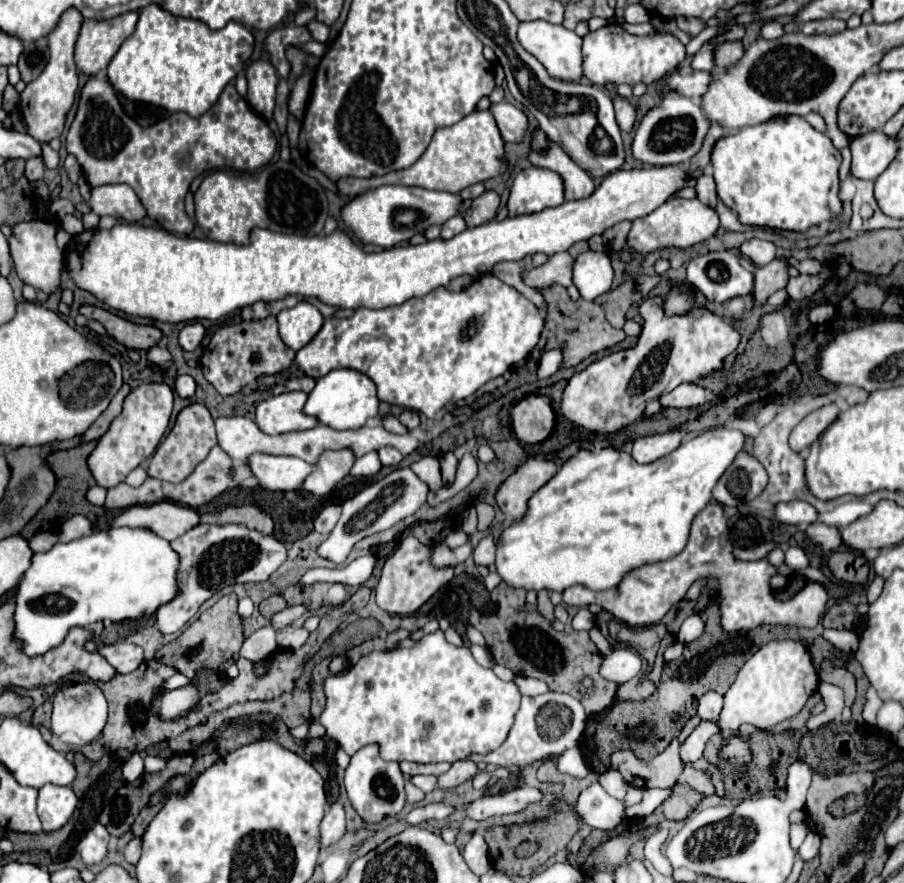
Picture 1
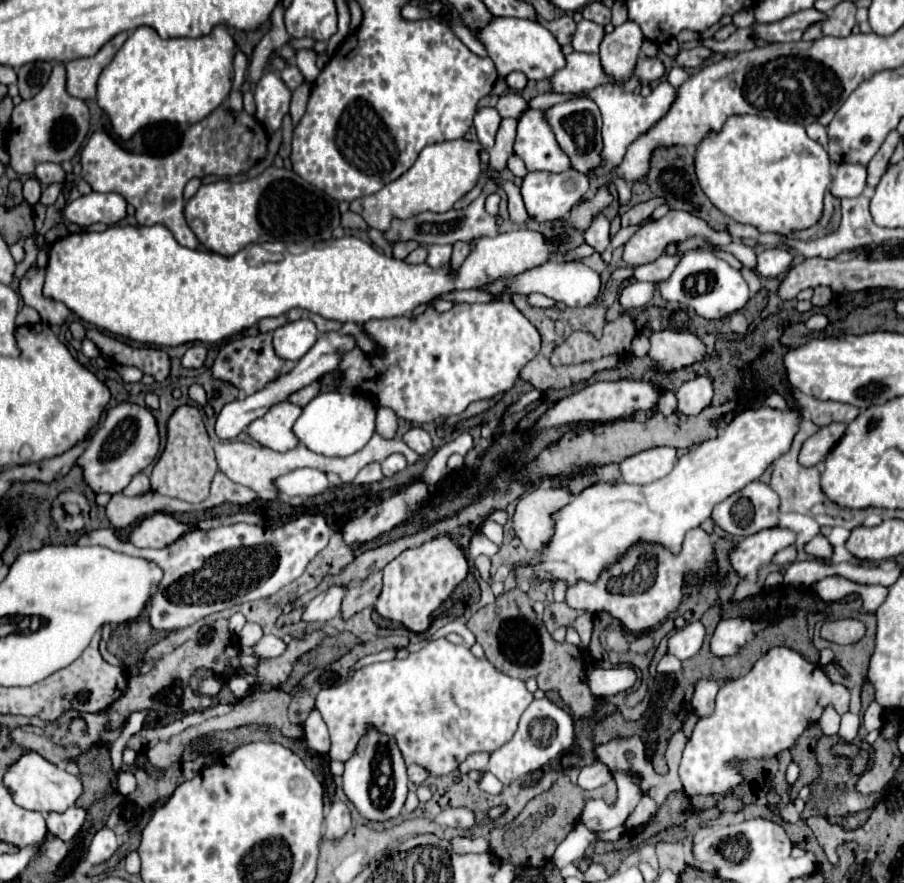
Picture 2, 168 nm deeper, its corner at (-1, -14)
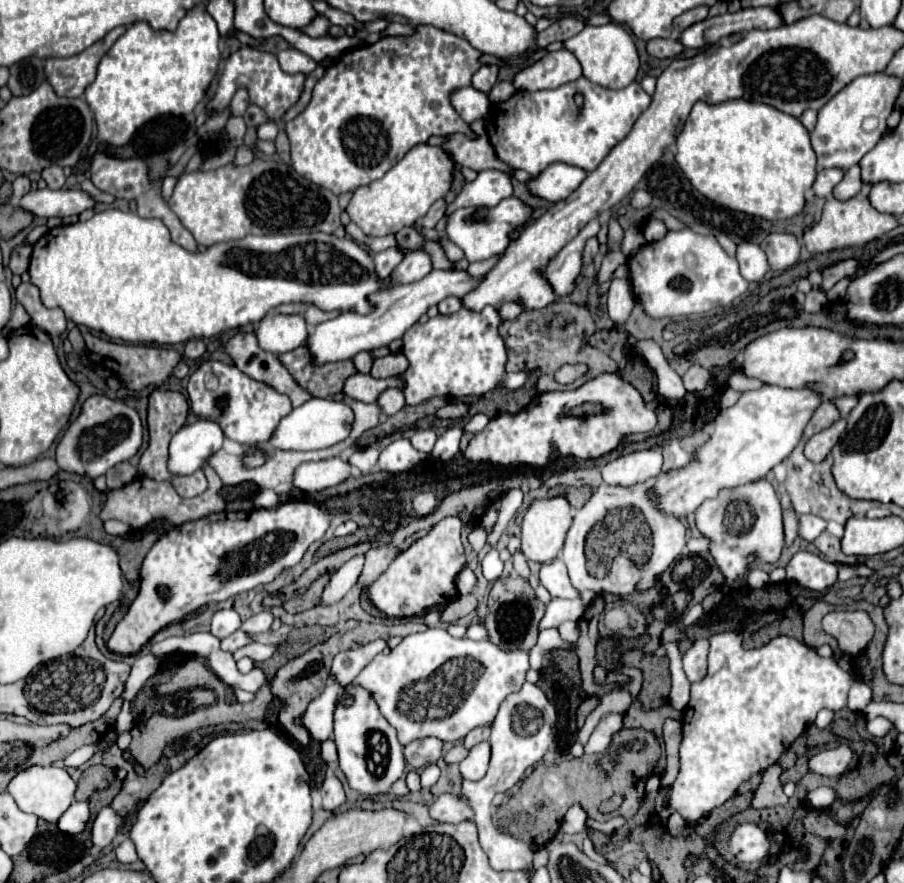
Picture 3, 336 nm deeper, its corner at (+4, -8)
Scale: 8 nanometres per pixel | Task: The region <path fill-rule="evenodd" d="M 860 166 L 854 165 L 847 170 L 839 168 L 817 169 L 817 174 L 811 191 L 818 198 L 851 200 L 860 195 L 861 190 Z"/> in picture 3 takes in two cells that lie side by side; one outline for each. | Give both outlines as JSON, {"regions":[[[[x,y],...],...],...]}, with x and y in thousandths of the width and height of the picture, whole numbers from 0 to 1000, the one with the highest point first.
{"regions":[[[[941,188],[934,193],[934,199],[930,206],[924,211],[920,223],[931,228],[941,227],[951,221],[952,210],[951,188]]],[[[928,190],[904,191],[904,197],[897,216],[905,224],[917,225],[920,223],[920,217],[934,199],[934,194]]]]}

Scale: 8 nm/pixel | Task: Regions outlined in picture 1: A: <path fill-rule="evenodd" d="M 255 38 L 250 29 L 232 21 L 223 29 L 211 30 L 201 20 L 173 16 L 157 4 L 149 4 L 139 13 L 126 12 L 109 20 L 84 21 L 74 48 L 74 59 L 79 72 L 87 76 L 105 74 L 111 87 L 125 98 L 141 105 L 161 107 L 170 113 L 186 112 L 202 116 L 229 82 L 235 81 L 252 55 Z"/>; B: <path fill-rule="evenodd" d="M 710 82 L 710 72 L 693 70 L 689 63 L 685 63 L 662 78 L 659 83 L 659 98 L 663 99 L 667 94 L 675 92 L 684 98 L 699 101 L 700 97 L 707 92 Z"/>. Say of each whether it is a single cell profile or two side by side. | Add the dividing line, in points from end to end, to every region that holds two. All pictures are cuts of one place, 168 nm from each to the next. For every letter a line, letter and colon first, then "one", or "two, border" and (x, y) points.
A: two, border (138, 13), (134, 29), (120, 44), (106, 65), (104, 73)
B: one

